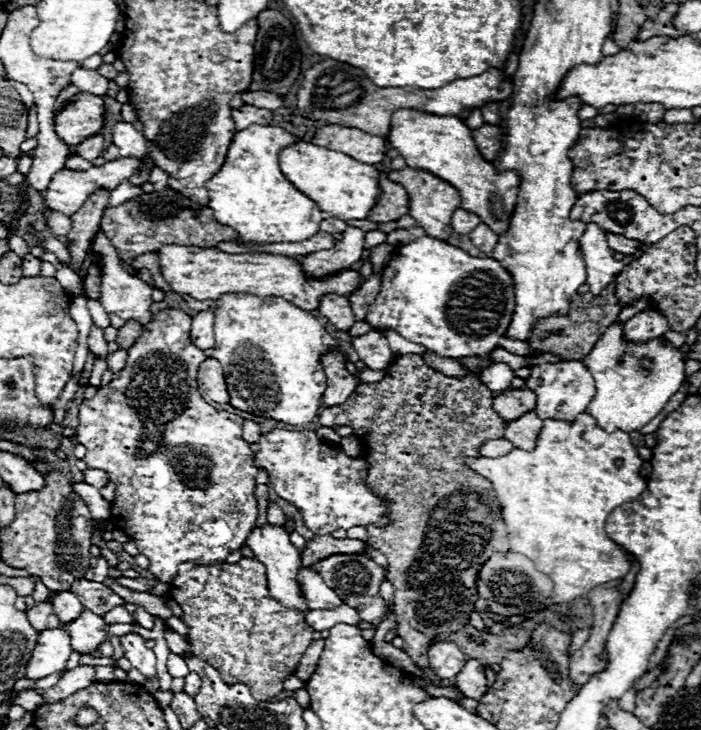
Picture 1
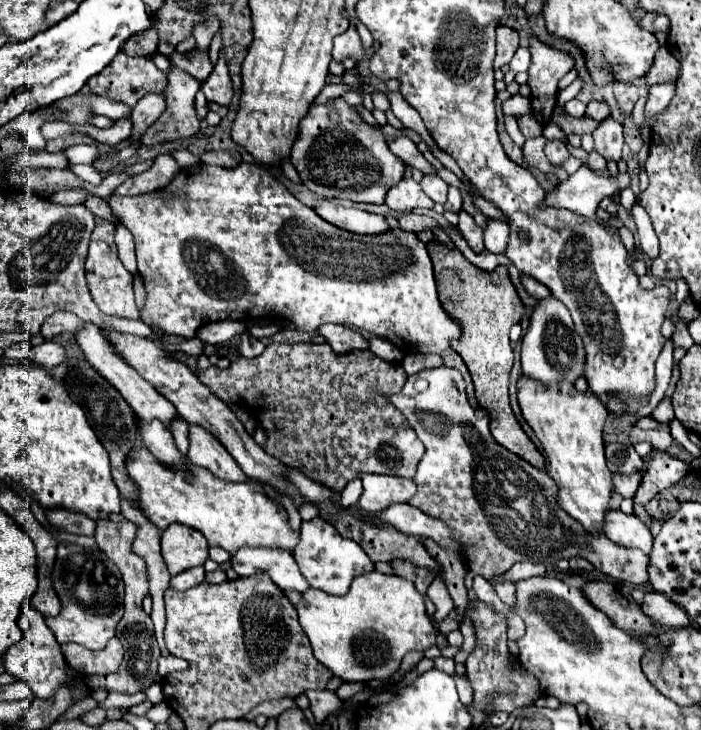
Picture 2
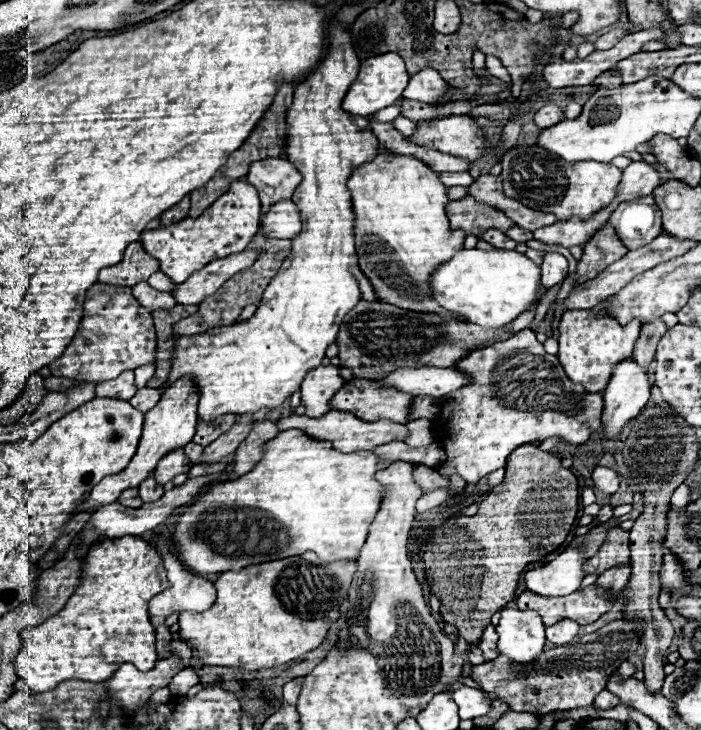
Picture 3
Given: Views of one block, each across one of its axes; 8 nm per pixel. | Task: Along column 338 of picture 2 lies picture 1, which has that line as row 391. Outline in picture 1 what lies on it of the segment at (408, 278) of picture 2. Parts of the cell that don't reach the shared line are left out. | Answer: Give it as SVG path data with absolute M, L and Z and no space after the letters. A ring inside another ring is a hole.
M224 294L216 300L216 346L212 358L216 358L226 374L226 386L230 392L230 404L238 410L254 416L272 418L284 424L302 426L312 422L322 408L322 396L326 390L326 372L322 368L322 356L330 348L340 348L328 330L310 312L294 306L282 296L254 296L254 294Z

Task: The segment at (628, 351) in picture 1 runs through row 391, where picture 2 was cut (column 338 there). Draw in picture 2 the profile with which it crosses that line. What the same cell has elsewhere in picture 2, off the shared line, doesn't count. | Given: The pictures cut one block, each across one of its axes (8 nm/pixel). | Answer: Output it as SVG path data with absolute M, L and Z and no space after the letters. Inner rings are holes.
M374 570L356 576L352 580L350 592L344 596L332 596L322 590L310 588L306 594L302 594L302 602L296 610L300 616L300 624L312 644L316 660L322 662L342 682L368 682L394 676L400 668L402 658L410 650L424 652L436 644L436 630L426 614L424 596L426 594L420 594L410 580Z

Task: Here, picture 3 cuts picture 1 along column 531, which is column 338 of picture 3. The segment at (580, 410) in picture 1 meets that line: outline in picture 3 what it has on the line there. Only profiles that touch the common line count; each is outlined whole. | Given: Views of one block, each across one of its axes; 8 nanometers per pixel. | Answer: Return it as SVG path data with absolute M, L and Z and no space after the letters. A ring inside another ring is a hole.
M318 366L306 372L300 392L302 404L306 406L306 416L318 418L330 410L330 398L340 390L344 380L338 374L336 366Z

